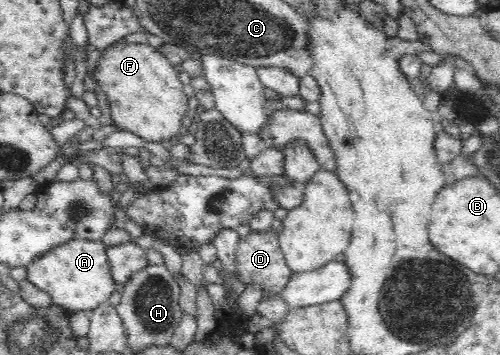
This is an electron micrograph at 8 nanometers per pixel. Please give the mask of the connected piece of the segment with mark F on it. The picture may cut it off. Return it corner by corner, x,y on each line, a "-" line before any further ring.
120,43
101,51
94,79
108,98
113,124
146,142
170,141
182,126
188,111
188,96
182,90
174,65
157,49
146,44

